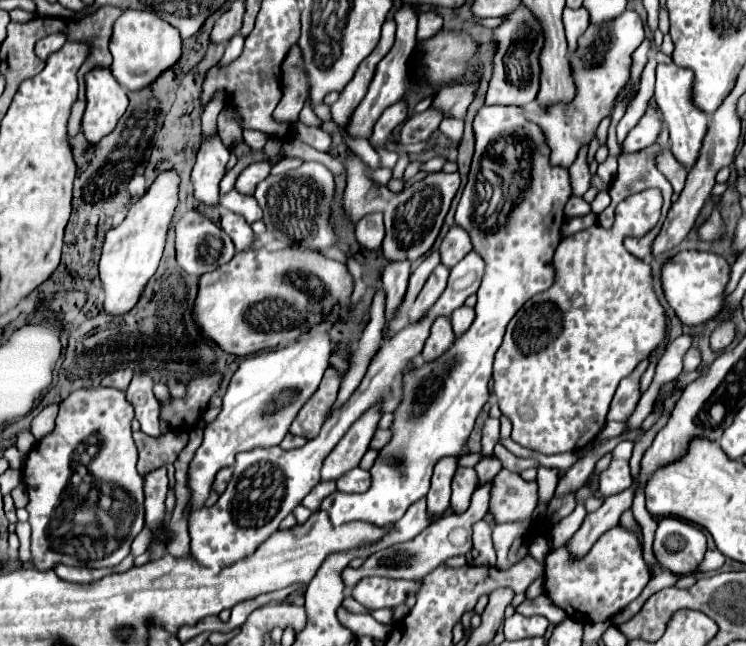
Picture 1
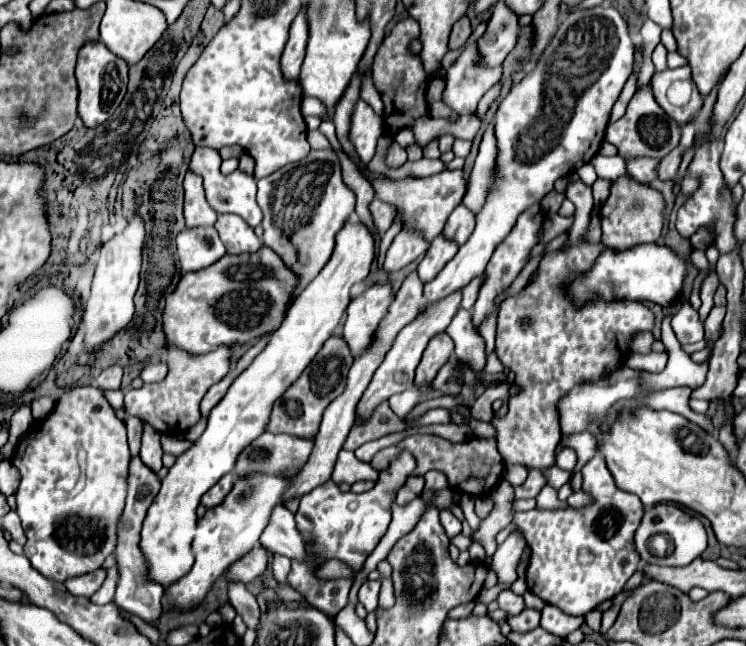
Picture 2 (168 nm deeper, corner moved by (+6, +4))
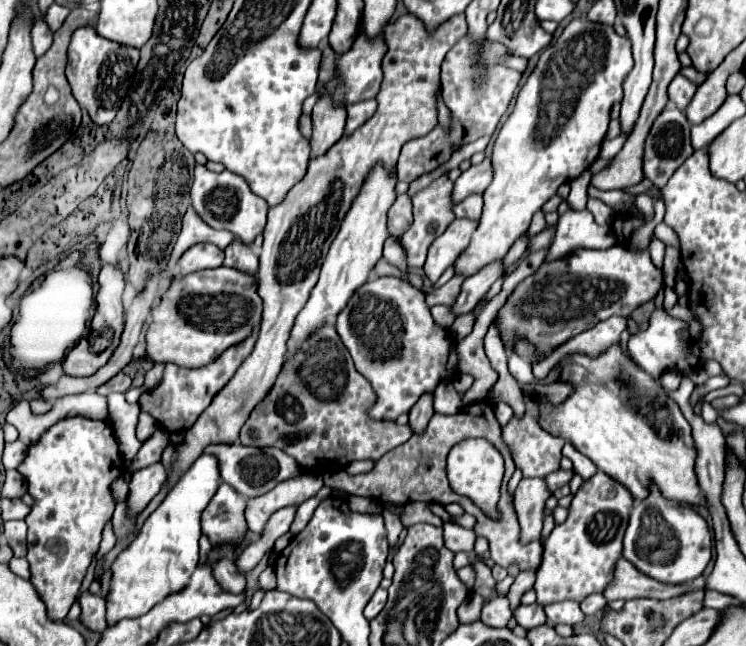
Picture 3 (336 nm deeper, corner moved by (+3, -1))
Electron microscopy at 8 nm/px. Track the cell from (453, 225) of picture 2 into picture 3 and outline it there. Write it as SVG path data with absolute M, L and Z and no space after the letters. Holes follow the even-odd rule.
M471 194L465 200L461 200L459 204L455 204L455 216L457 218L479 218L481 210L483 210L483 194Z

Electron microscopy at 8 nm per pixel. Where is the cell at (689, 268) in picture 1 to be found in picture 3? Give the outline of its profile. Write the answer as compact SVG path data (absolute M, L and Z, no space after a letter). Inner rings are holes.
M613 246L607 250L577 248L553 262L543 262L539 270L521 280L517 288L509 294L497 316L493 318L493 324L497 326L505 346L513 348L519 340L527 340L535 348L535 354L543 358L555 352L561 344L565 344L573 336L593 328L599 320L607 320L615 314L625 318L631 316L631 312L637 306L641 306L647 300L653 300L661 288L663 288L663 270L653 266L649 252L637 252L625 246Z

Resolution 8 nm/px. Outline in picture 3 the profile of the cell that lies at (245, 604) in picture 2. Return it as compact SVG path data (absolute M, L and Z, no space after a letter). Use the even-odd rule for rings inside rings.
M217 560L217 562L211 564L211 570L213 570L215 580L219 582L219 586L223 586L225 590L229 590L233 594L241 594L243 592L245 580L239 574L235 578L235 564L233 564L233 560Z

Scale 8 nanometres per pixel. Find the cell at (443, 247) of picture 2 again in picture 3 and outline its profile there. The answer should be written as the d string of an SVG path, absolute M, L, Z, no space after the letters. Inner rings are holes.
M455 218L447 226L447 230L431 244L431 250L425 262L425 274L431 282L437 282L439 276L465 252L477 226L479 226L479 220Z

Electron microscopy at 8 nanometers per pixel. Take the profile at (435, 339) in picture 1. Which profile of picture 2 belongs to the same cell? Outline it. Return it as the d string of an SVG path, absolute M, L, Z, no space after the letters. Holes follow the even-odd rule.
M436 333L416 369L416 385L420 385L420 391L428 391L428 383L436 377L436 373L450 361L450 355L454 353L454 341L448 337L448 333Z

